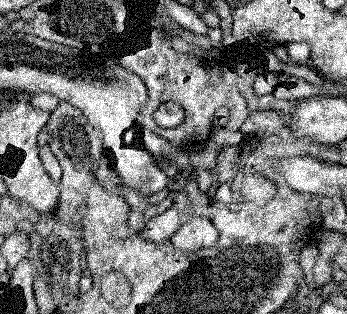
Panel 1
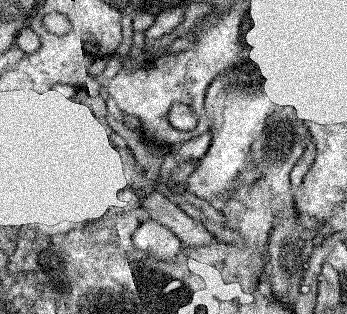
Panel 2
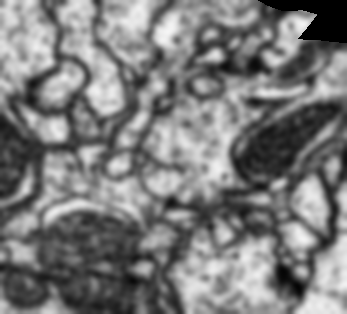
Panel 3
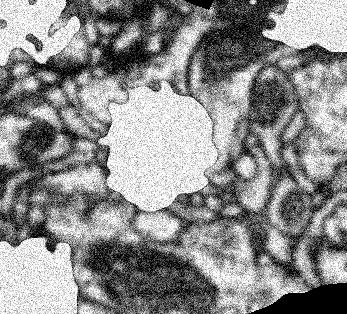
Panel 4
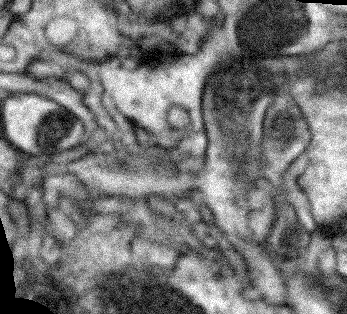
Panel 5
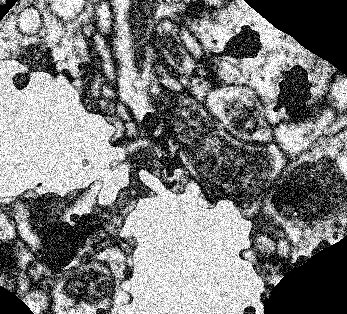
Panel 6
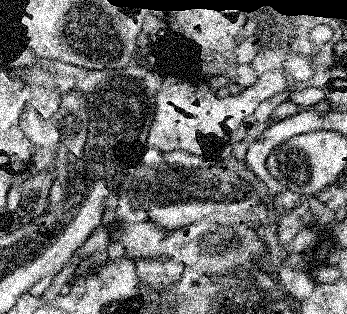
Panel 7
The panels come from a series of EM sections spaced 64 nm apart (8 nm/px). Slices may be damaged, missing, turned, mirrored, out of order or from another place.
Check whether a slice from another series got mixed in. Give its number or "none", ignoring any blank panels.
3

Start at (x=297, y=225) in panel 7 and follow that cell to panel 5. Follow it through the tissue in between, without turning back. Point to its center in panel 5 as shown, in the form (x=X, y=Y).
(x=57, y=226)

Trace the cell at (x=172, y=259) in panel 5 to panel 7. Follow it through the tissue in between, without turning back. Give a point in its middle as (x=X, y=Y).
(x=161, y=274)

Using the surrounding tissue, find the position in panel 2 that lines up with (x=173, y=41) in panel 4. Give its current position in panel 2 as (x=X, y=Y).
(x=205, y=40)

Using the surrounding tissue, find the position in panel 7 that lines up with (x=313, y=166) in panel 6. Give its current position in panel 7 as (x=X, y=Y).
(x=68, y=46)

